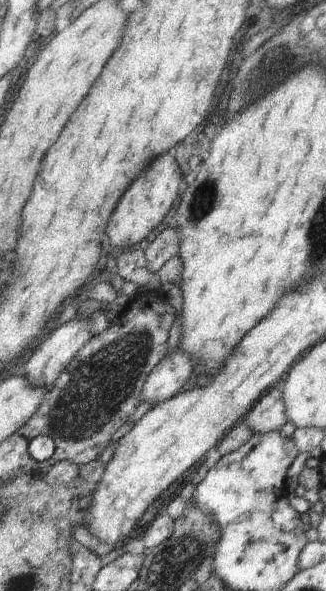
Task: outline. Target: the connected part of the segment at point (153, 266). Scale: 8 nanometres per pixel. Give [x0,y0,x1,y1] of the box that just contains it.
[145,224,180,273]

